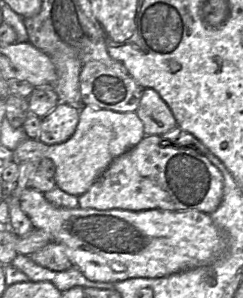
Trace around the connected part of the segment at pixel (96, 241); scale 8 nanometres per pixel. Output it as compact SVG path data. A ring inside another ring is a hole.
M28 187L19 200L33 228L45 231L51 242L61 244L72 265L94 282L166 277L211 265L226 249L224 233L209 214L196 210L67 209L52 205L44 193L32 187Z

